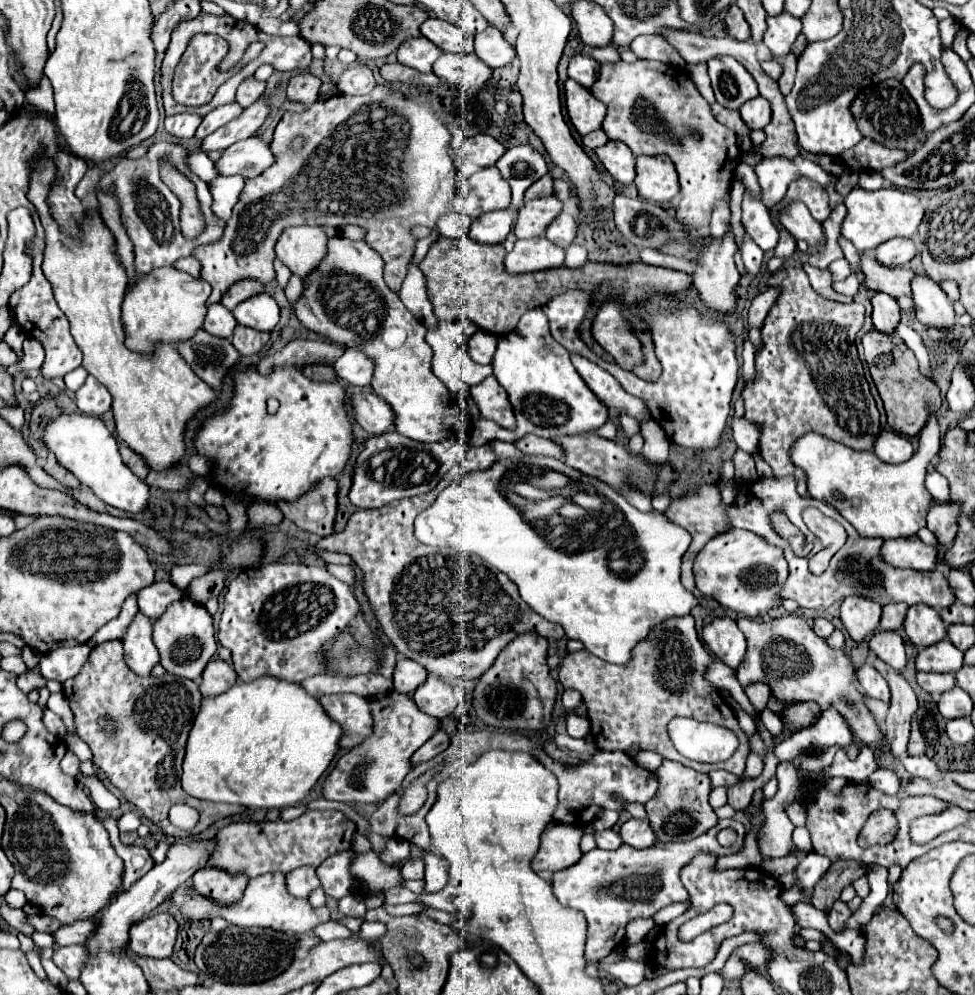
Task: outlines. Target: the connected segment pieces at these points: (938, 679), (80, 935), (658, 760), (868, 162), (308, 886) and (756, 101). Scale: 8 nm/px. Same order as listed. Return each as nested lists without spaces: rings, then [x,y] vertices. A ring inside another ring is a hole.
[[[917,672],[917,684],[927,690],[933,696],[939,696],[955,686],[955,676],[953,674],[925,674]]]
[[[99,916],[91,918],[89,922],[73,922],[73,926],[63,926],[53,936],[57,938],[59,946],[83,944],[97,930],[97,926],[99,926]]]
[[[639,751],[634,756],[634,760],[639,766],[656,772],[662,764],[663,757],[653,751]]]
[[[863,138],[857,146],[841,154],[841,160],[845,160],[849,166],[863,166],[867,170],[881,170],[885,166],[893,166],[907,158],[907,152],[901,150],[889,150],[869,138]]]
[[[303,866],[285,876],[289,894],[295,894],[295,898],[307,898],[315,886],[319,886],[319,878],[315,876],[315,868]]]
[[[753,98],[739,108],[739,114],[749,130],[763,130],[771,120],[771,108],[765,98]]]

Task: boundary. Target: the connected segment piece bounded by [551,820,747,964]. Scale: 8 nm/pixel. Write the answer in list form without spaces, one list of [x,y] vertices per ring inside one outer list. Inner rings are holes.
[[[737,820],[727,822],[729,828],[737,830],[737,842],[729,848],[721,846],[717,842],[717,832],[719,826],[711,828],[709,832],[689,840],[689,842],[655,842],[649,846],[649,850],[637,850],[631,846],[621,844],[617,850],[591,850],[585,852],[569,870],[559,870],[553,872],[553,894],[561,906],[569,906],[573,910],[579,910],[585,914],[587,920],[587,944],[585,944],[585,960],[591,964],[601,962],[613,948],[623,944],[625,940],[625,926],[627,922],[635,918],[653,918],[661,908],[673,904],[673,902],[684,902],[689,900],[689,894],[681,886],[681,870],[685,864],[689,864],[697,854],[707,852],[717,858],[735,854],[743,848],[745,840],[745,828],[743,824],[737,824]],[[627,848],[627,850],[625,850]],[[633,874],[647,874],[653,878],[655,890],[649,890],[649,896],[645,898],[645,890],[637,890],[637,882],[621,882],[619,890],[613,890],[613,894],[605,892],[607,886],[611,886],[617,880],[623,880]],[[617,896],[621,898],[617,898]],[[635,898],[635,900],[633,900]]]

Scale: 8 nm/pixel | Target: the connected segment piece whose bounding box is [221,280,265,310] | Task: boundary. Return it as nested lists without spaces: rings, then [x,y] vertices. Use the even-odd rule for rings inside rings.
[[[241,280],[237,284],[233,284],[227,292],[225,292],[225,298],[221,300],[221,304],[227,308],[227,310],[233,310],[239,302],[245,302],[245,298],[253,298],[257,294],[261,294],[265,288],[261,282],[257,280]]]

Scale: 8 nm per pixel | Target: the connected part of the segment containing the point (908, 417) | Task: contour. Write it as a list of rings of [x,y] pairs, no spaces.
[[[871,330],[863,336],[863,348],[871,378],[883,400],[891,430],[905,436],[917,436],[929,422],[931,414],[939,412],[941,408],[937,384],[925,382],[925,378],[919,374],[915,354],[905,346],[905,342],[897,334],[881,334],[879,330]]]

